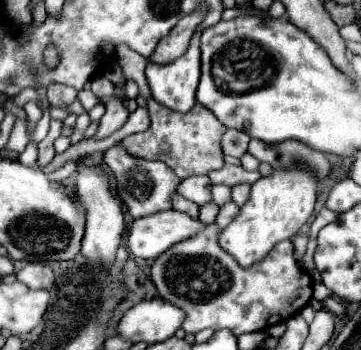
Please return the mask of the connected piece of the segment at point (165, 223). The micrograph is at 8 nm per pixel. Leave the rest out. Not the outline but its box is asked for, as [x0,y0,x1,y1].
[128,209,206,259]

